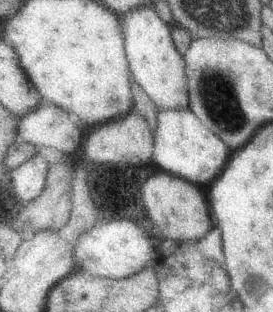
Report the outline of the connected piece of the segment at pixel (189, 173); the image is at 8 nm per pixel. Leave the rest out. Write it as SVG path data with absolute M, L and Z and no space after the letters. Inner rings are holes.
M189 108L189 110L163 110L159 112L159 126L155 134L155 164L161 166L165 172L171 172L179 178L189 182L209 186L215 182L225 170L231 160L231 150L215 130L207 128L205 122Z

